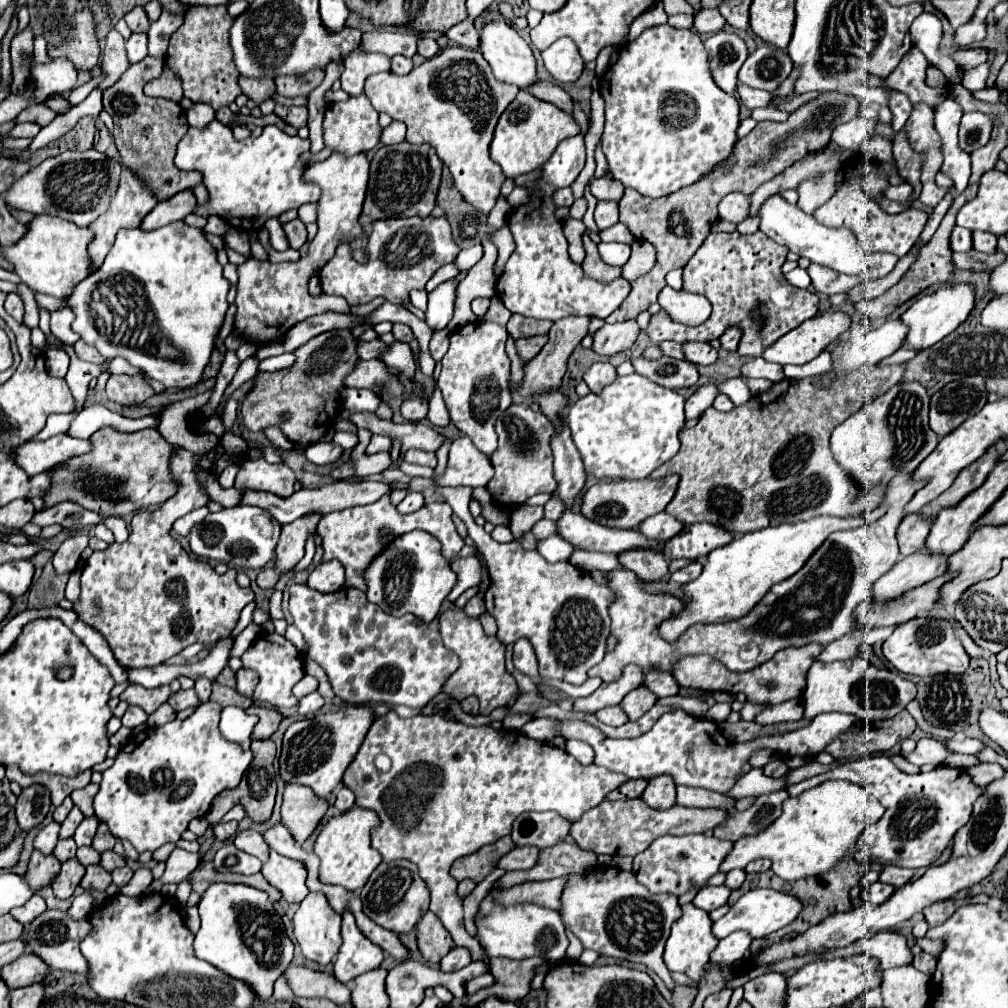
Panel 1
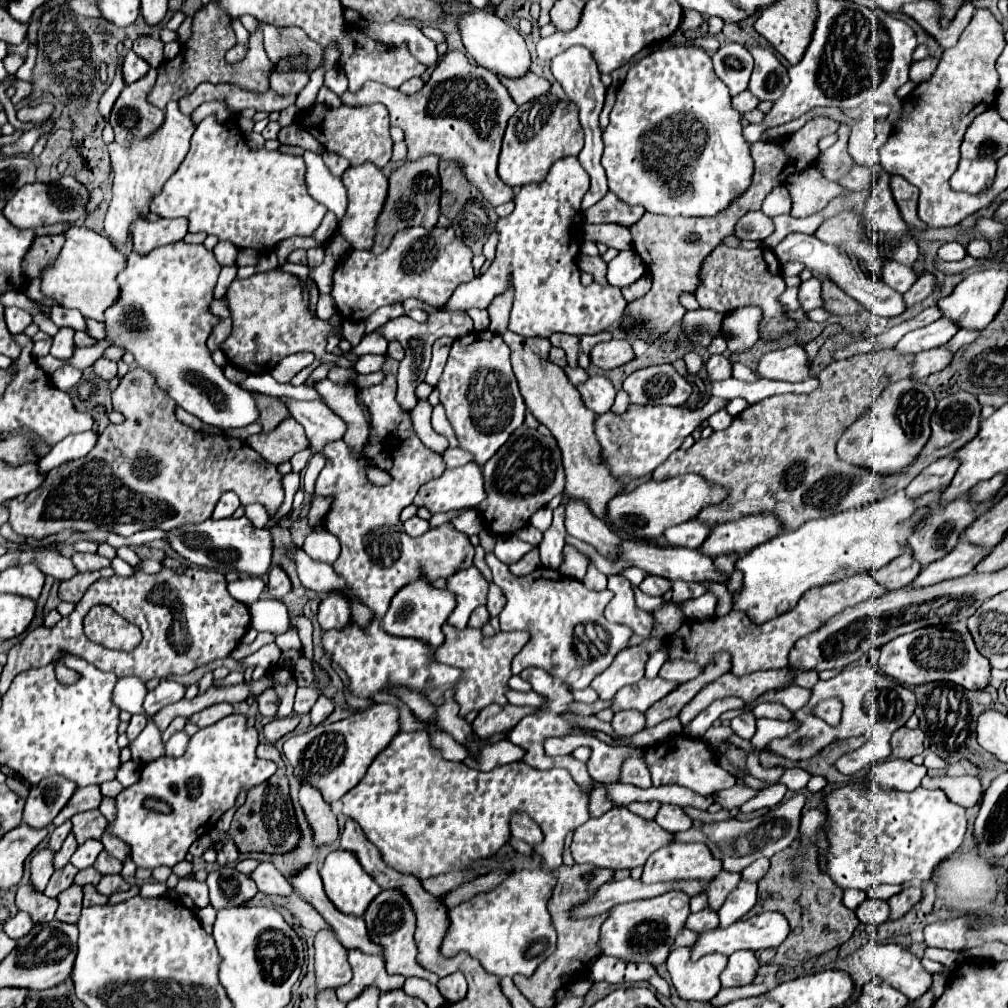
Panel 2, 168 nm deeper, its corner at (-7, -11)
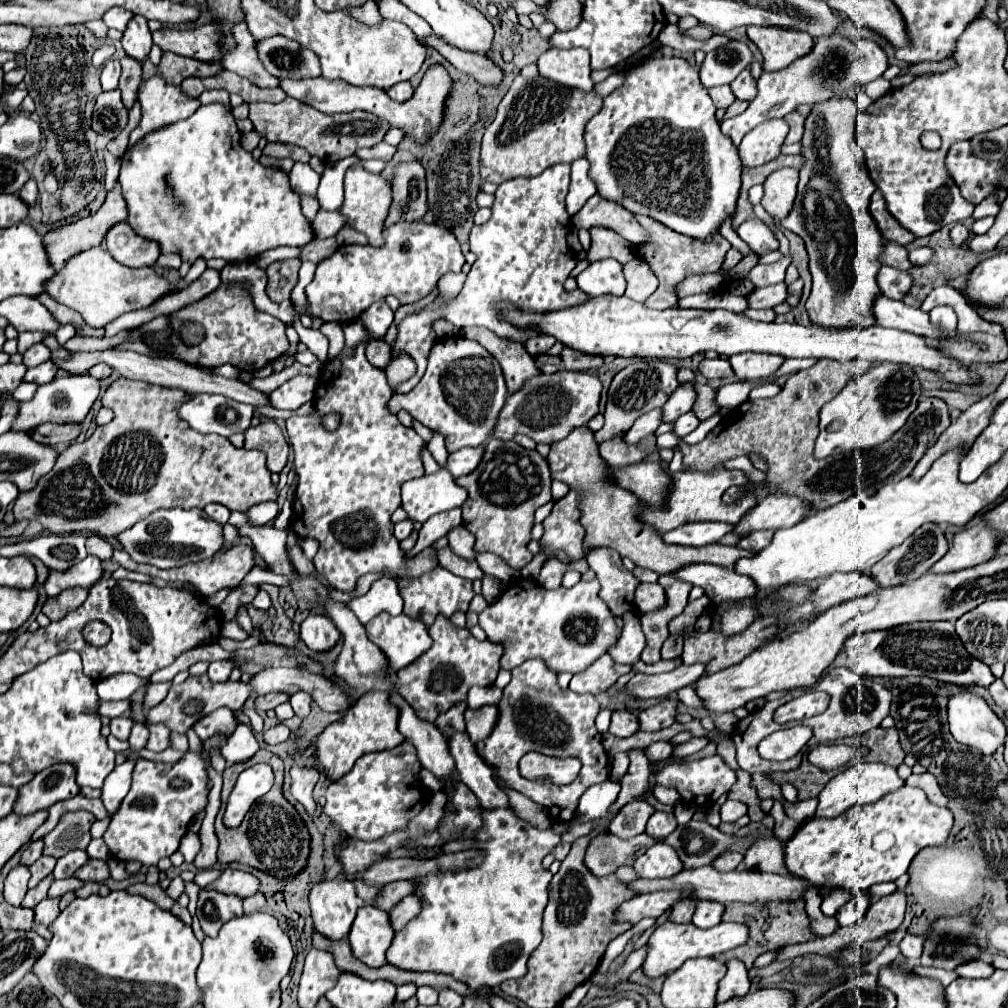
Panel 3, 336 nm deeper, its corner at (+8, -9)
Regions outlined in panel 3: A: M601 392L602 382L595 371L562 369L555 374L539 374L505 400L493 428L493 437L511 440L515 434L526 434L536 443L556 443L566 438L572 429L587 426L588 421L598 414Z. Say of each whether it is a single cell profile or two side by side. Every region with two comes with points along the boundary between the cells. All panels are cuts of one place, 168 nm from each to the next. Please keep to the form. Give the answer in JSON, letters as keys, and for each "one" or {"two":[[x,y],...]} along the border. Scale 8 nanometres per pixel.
{"A":"one"}

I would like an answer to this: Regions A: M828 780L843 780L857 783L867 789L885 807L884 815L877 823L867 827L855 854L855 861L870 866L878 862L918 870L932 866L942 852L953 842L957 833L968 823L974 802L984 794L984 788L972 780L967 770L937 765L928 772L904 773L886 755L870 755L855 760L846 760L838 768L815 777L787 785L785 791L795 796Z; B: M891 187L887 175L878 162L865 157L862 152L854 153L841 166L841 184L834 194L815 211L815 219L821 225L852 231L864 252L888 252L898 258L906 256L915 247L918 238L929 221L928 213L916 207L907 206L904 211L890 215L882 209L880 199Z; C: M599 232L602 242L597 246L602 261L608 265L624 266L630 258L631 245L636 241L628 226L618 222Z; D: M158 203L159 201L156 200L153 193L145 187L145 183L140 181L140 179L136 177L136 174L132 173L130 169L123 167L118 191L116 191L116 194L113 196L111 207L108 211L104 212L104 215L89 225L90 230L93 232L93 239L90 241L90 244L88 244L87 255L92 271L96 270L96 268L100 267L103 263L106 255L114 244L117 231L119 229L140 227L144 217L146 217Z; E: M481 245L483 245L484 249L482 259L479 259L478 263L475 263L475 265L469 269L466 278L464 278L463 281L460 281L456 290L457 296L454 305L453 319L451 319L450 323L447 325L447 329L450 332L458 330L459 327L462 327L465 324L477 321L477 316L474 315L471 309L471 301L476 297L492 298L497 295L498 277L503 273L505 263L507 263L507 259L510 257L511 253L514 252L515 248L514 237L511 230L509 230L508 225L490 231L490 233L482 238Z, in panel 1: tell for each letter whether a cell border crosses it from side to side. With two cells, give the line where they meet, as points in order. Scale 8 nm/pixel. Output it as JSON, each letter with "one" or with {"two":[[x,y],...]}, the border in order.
{"A":"one","B":"one","C":{"two":[[602,242],[621,241],[630,245]]},"D":"one","E":{"two":[[488,234],[488,239],[497,250],[494,272],[498,276]]}}

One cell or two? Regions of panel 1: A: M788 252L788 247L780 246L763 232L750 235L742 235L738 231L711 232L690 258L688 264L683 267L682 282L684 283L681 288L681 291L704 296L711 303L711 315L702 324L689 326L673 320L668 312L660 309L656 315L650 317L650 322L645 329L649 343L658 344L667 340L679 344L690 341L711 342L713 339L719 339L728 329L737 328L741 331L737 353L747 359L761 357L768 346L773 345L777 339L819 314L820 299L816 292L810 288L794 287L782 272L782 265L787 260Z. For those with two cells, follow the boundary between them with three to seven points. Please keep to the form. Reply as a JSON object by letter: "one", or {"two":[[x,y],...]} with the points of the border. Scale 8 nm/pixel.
{"A":"one"}

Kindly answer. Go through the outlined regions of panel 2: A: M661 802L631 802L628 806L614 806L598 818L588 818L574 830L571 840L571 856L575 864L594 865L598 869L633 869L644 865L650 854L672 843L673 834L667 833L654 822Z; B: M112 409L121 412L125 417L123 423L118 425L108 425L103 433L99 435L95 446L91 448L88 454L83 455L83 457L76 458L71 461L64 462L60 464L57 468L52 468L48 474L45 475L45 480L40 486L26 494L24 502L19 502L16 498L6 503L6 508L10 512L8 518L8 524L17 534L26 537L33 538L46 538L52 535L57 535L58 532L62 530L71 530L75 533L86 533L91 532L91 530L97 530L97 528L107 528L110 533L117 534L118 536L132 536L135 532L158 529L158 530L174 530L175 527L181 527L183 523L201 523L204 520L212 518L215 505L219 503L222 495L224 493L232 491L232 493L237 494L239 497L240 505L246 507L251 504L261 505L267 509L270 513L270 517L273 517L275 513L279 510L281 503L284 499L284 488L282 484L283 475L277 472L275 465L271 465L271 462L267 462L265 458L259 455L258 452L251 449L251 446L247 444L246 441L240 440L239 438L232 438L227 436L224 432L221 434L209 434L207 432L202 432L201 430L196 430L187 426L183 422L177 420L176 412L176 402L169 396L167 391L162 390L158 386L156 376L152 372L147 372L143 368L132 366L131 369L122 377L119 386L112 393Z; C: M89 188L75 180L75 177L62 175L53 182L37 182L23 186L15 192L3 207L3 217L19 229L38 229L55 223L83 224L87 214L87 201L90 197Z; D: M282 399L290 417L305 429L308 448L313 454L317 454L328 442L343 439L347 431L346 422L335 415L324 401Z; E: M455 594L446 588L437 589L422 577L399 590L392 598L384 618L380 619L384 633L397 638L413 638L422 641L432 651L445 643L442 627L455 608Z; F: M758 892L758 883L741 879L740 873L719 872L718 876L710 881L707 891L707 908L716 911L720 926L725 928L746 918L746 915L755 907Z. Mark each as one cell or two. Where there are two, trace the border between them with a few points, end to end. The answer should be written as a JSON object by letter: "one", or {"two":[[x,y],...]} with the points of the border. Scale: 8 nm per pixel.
{"A":{"two":[[625,808],[639,816],[653,821]]},"B":"one","C":"one","D":"one","E":"one","F":{"two":[[742,879],[727,895],[715,910]]}}

